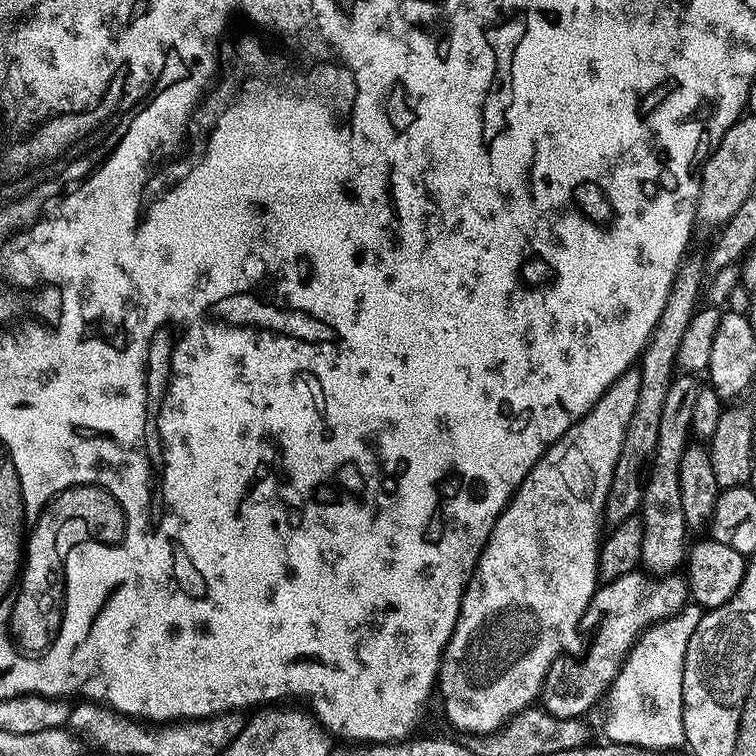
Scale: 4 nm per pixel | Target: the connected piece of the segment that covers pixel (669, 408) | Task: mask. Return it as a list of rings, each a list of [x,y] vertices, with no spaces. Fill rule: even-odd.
[[[680,374],[670,386],[670,394],[666,394],[666,402],[662,409],[662,423],[658,426],[658,446],[652,459],[652,470],[648,476],[648,486],[644,501],[639,510],[639,518],[644,523],[642,538],[642,564],[652,574],[672,574],[676,568],[685,563],[686,545],[690,533],[682,518],[682,486],[680,471],[682,470],[682,454],[690,446],[692,423],[694,422],[694,406],[698,403],[698,394],[702,384],[692,374]]]

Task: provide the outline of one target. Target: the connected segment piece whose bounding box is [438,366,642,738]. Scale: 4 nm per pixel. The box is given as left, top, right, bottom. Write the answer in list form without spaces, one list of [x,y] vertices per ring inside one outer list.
[[[633,366],[627,372],[621,374],[611,384],[602,398],[589,410],[584,417],[572,425],[562,438],[558,438],[546,451],[540,455],[540,461],[526,474],[524,481],[518,486],[512,500],[502,510],[497,518],[494,530],[488,536],[486,546],[478,558],[476,567],[472,569],[472,577],[464,587],[462,606],[458,614],[458,622],[454,626],[454,634],[450,642],[444,647],[444,654],[440,661],[440,678],[438,681],[438,696],[444,699],[444,712],[448,720],[460,732],[473,732],[473,737],[479,738],[489,734],[495,734],[518,713],[533,707],[541,699],[544,690],[544,679],[550,666],[561,656],[571,653],[576,643],[582,640],[580,620],[584,617],[586,606],[592,600],[598,587],[600,574],[600,546],[602,533],[606,528],[606,509],[608,495],[610,494],[610,482],[614,478],[614,466],[618,466],[618,454],[622,454],[622,442],[626,442],[626,426],[630,426],[630,418],[634,414],[634,406],[638,406],[638,390],[642,386],[639,367]]]

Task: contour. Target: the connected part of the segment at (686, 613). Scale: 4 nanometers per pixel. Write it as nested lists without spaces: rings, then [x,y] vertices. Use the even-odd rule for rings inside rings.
[[[689,602],[669,620],[653,624],[640,636],[624,659],[616,680],[606,693],[608,713],[604,716],[604,732],[613,744],[632,744],[635,748],[676,748],[684,744],[682,722],[682,670],[690,634],[698,630],[705,609]]]

